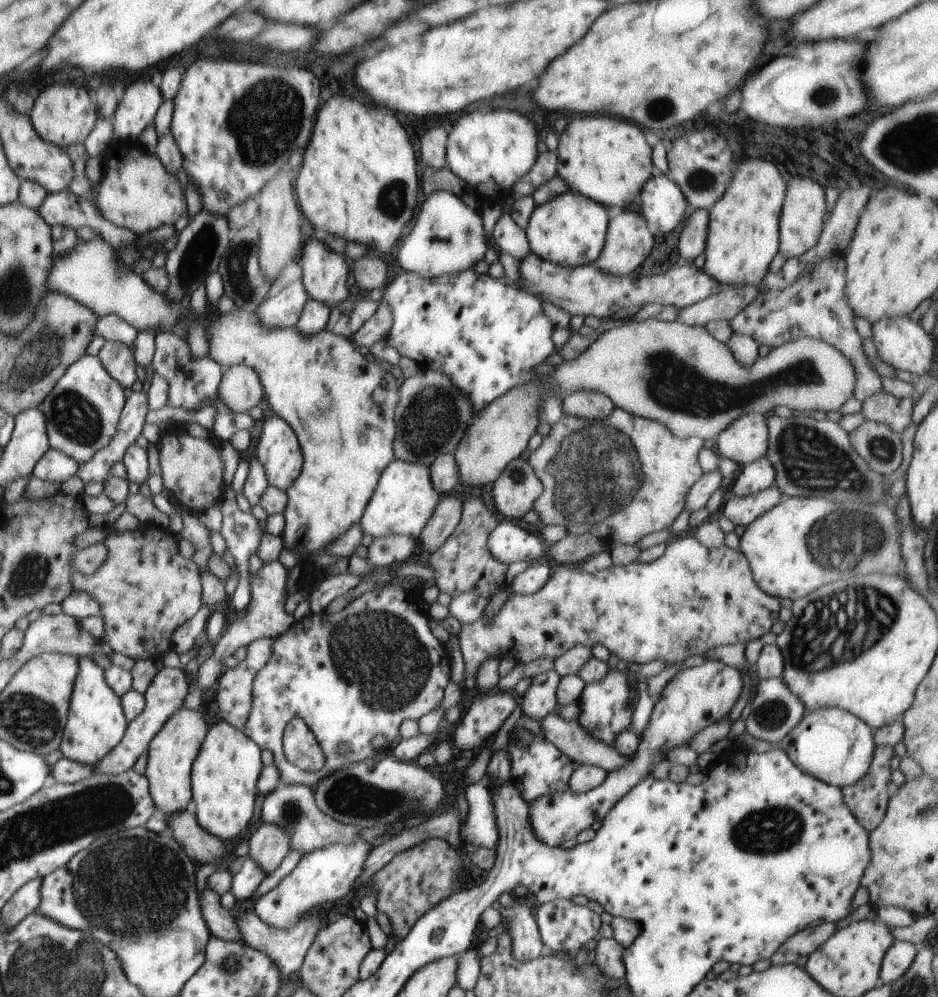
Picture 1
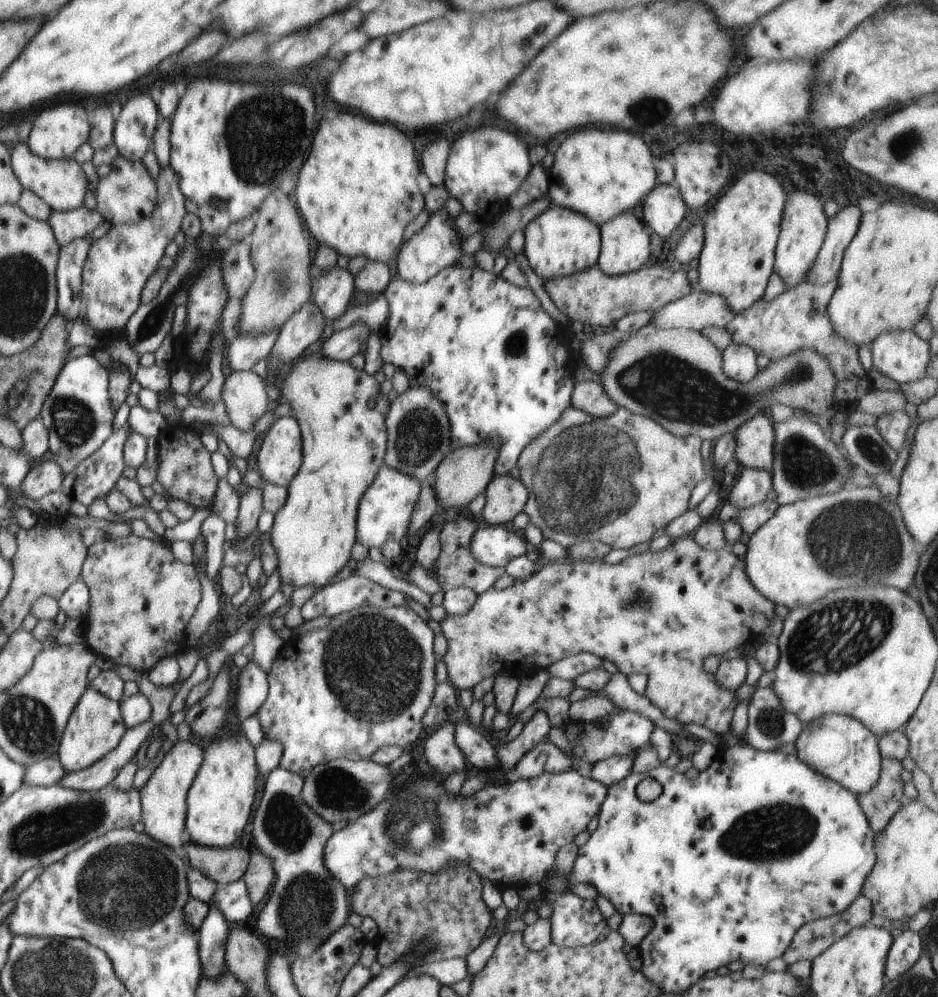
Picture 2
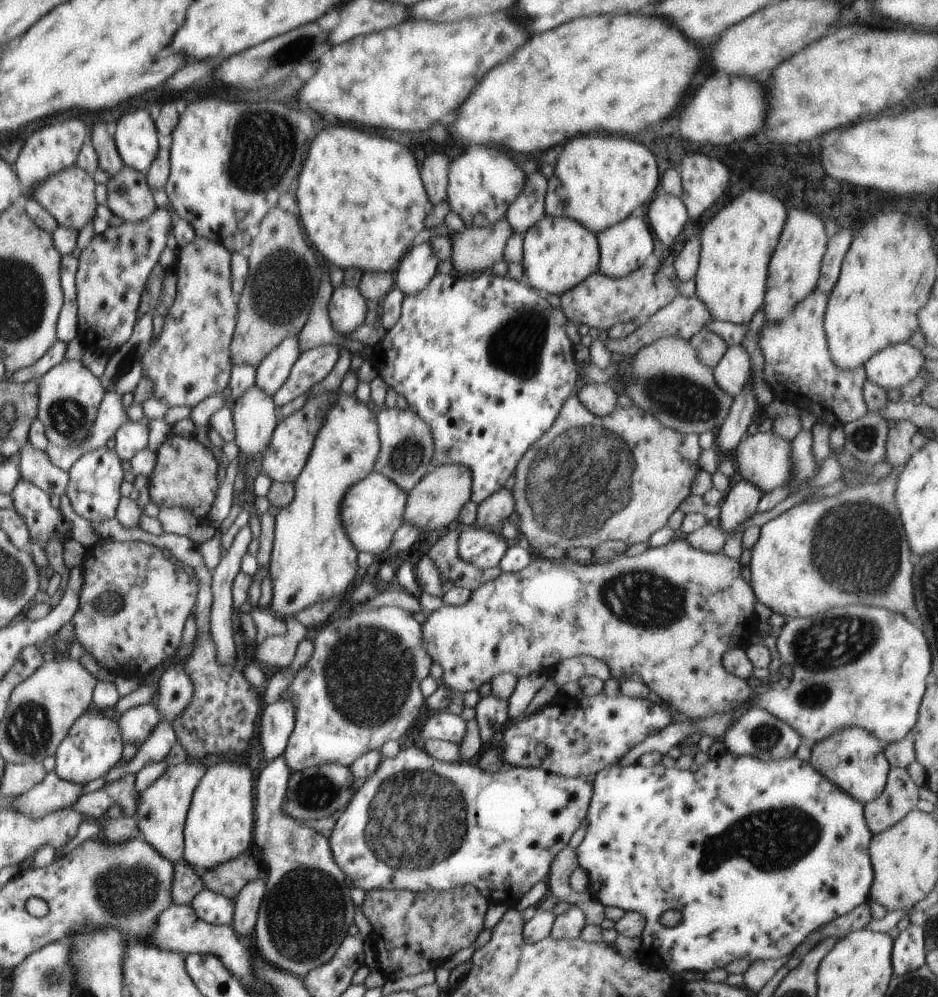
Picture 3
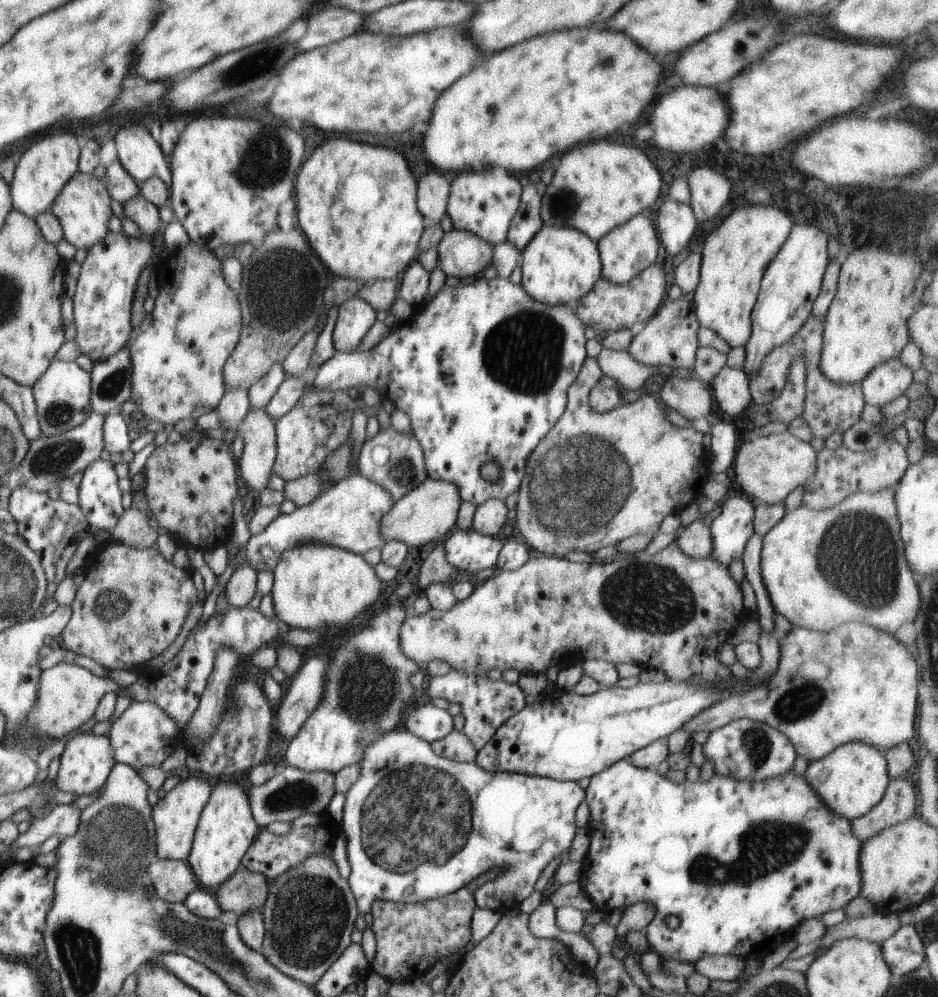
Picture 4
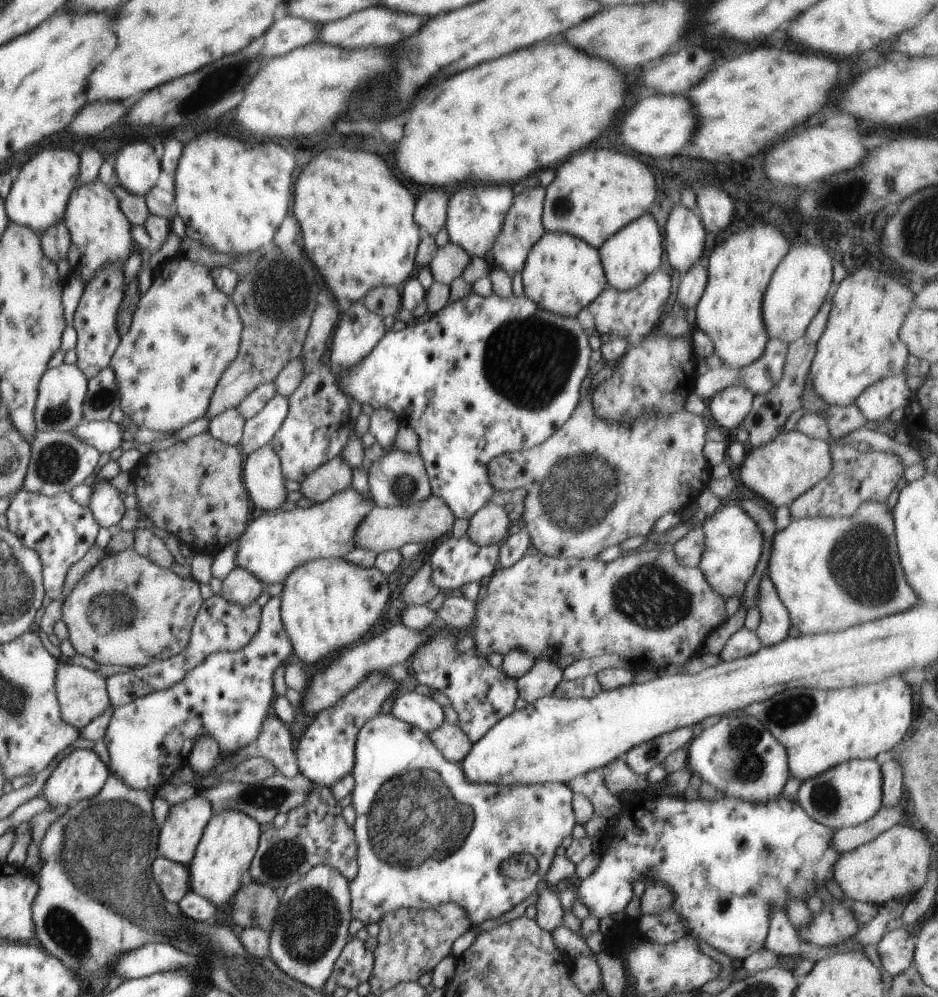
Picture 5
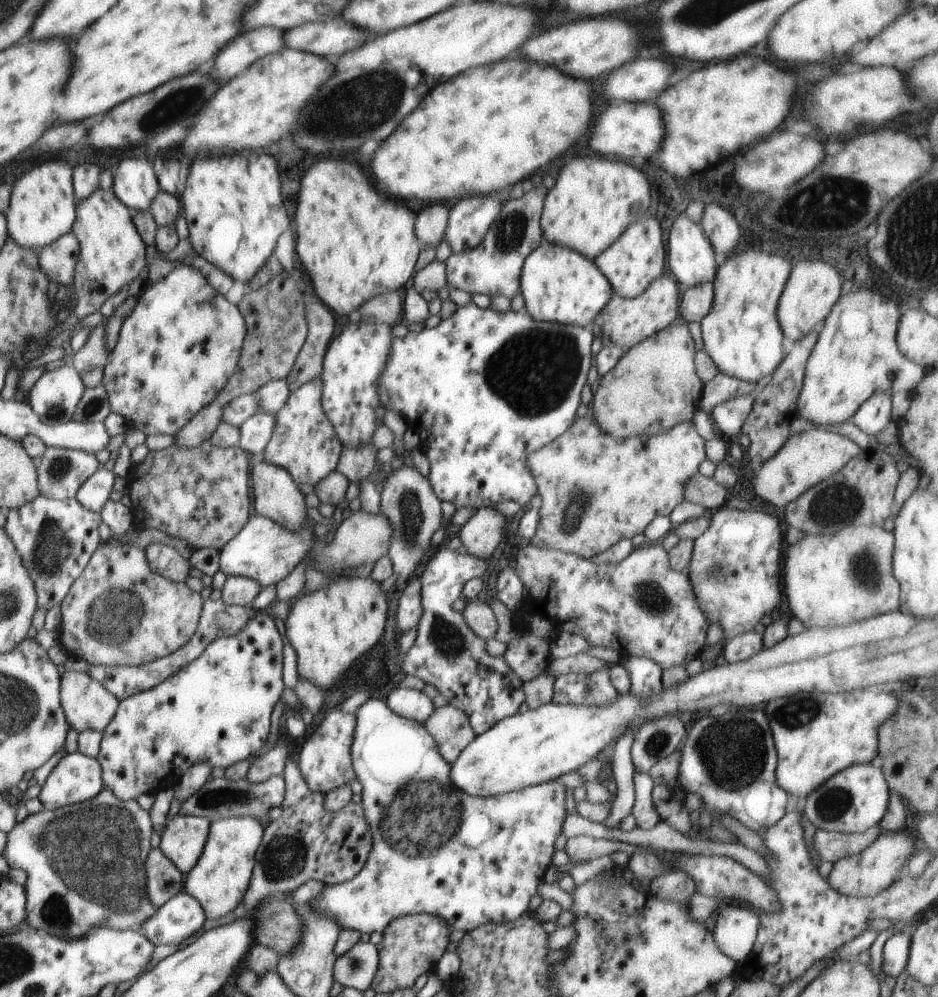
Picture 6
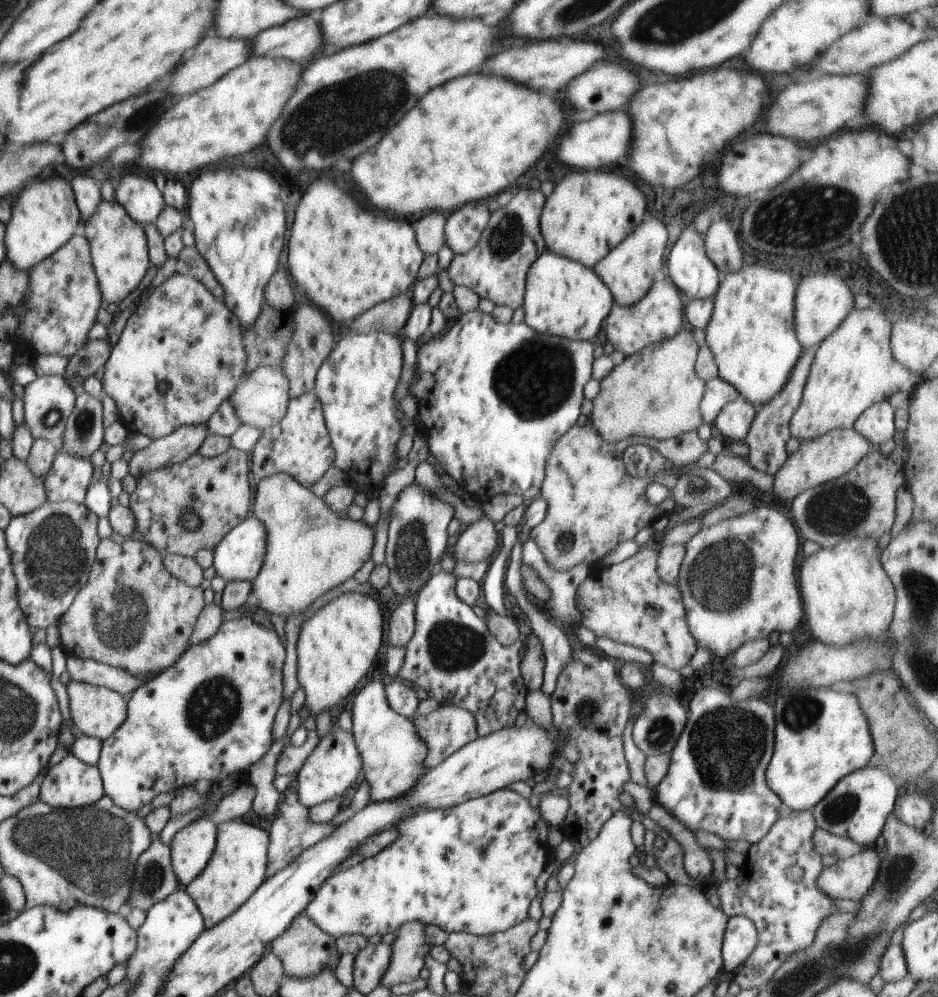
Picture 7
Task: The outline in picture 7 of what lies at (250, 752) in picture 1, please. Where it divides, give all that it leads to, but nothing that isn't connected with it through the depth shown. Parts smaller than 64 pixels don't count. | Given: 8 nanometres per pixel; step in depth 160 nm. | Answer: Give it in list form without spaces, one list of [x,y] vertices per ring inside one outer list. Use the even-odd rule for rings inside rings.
[[[253,817],[227,820],[216,826],[216,846],[208,864],[184,887],[200,909],[206,929],[238,910],[266,880],[269,832],[259,827]]]

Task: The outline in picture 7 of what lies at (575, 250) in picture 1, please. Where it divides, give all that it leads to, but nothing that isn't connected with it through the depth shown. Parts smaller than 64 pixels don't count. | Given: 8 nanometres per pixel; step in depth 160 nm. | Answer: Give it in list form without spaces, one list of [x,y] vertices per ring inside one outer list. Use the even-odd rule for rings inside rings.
[[[548,250],[527,270],[523,298],[525,323],[537,333],[570,340],[594,341],[614,302],[610,289],[593,267],[584,266]]]

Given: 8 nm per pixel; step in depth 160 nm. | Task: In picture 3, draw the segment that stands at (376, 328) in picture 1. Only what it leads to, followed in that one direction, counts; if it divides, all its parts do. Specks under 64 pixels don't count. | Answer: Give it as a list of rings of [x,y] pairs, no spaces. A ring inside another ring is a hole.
[[[318,345],[304,351],[294,363],[286,382],[273,394],[273,401],[278,406],[287,405],[304,395],[314,384],[328,376],[338,362],[340,345]]]

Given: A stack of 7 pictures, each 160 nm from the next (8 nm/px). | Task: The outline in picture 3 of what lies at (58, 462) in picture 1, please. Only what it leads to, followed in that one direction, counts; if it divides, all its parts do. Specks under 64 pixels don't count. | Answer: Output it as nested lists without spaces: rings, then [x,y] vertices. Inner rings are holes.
[[[20,480],[11,492],[14,510],[24,516],[31,534],[31,539],[38,540],[41,548],[50,538],[64,543],[64,533],[70,528],[68,522],[61,514],[59,508],[53,508],[50,496],[33,483]]]

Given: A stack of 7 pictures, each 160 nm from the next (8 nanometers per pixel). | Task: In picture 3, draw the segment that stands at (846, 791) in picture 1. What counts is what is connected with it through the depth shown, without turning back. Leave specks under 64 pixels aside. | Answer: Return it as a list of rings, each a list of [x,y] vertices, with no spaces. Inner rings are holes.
[[[892,766],[882,794],[864,806],[865,819],[872,834],[894,826],[916,809],[918,789],[906,768]]]

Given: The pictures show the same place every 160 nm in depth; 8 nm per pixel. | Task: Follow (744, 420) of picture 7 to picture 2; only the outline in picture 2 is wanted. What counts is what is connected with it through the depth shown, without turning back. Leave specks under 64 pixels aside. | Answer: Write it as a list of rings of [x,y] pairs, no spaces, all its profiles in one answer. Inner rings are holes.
[[[730,343],[723,351],[723,371],[731,379],[741,383],[750,382],[759,371],[757,354],[746,344]]]

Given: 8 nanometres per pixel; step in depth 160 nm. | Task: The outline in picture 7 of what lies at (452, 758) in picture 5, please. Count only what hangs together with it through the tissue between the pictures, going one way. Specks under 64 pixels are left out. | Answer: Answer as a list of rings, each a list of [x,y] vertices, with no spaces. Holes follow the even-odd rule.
[[[440,704],[430,714],[414,717],[413,722],[428,747],[428,770],[479,737],[474,715],[461,706]]]

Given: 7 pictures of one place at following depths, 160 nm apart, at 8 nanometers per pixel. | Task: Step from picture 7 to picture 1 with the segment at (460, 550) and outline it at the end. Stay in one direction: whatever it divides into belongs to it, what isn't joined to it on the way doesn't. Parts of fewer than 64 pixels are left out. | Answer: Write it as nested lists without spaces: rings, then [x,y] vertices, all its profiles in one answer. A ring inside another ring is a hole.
[[[516,457],[500,473],[500,476],[493,482],[492,498],[498,512],[508,520],[520,520],[530,509],[536,499],[542,494],[542,481],[536,476],[529,460],[523,457]]]

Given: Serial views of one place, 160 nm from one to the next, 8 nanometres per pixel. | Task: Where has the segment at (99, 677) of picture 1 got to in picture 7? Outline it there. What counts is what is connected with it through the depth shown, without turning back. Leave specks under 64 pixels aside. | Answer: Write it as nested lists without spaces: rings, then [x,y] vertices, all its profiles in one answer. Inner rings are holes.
[[[71,752],[49,768],[39,790],[39,800],[55,809],[90,806],[104,795],[103,782],[97,765],[86,764]]]

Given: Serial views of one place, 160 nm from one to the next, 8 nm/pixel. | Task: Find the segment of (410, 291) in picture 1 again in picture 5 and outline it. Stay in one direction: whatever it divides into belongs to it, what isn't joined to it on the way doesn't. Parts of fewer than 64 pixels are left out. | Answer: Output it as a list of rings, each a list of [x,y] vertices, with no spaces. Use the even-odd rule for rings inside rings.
[[[473,290],[471,293],[456,301],[449,302],[434,313],[426,322],[408,326],[400,331],[387,331],[380,339],[380,342],[373,346],[370,354],[358,365],[351,366],[340,378],[339,389],[349,397],[355,398],[361,404],[370,404],[374,410],[379,408],[390,409],[402,423],[411,426],[419,436],[419,453],[422,455],[425,469],[429,478],[431,492],[444,499],[450,507],[455,518],[469,519],[477,510],[485,504],[496,503],[500,506],[514,504],[519,508],[522,505],[526,489],[514,489],[513,491],[495,490],[488,482],[488,467],[492,460],[504,453],[513,453],[534,448],[542,444],[555,430],[558,430],[571,417],[579,401],[579,390],[583,384],[589,368],[592,366],[590,360],[590,344],[584,328],[578,322],[576,316],[565,317],[554,314],[541,306],[538,306],[532,298],[526,294],[523,296],[510,295],[501,297],[492,293],[487,297],[482,297]]]

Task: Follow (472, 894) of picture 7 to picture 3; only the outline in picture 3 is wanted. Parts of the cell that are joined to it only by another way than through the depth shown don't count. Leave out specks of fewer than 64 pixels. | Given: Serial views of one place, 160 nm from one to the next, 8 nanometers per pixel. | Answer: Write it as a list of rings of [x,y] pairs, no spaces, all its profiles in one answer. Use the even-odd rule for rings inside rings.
[[[412,747],[401,750],[396,758],[383,759],[379,767],[365,784],[355,792],[355,797],[335,820],[335,826],[329,837],[329,845],[340,870],[348,880],[365,892],[372,889],[406,889],[415,893],[452,890],[462,885],[474,885],[479,893],[490,903],[502,903],[514,909],[516,904],[540,880],[546,881],[554,857],[569,846],[572,835],[587,818],[587,810],[593,795],[593,783],[585,777],[565,777],[543,768],[504,767],[498,772],[483,771],[475,760],[470,762],[444,762],[432,757],[424,750]]]

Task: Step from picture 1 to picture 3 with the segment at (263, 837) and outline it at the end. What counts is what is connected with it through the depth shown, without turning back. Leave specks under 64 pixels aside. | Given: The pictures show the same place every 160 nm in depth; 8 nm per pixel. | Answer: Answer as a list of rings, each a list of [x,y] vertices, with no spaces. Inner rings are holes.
[[[258,877],[246,883],[246,886],[237,894],[232,924],[236,934],[248,936],[255,931],[257,914],[263,902],[264,893],[265,883]]]

